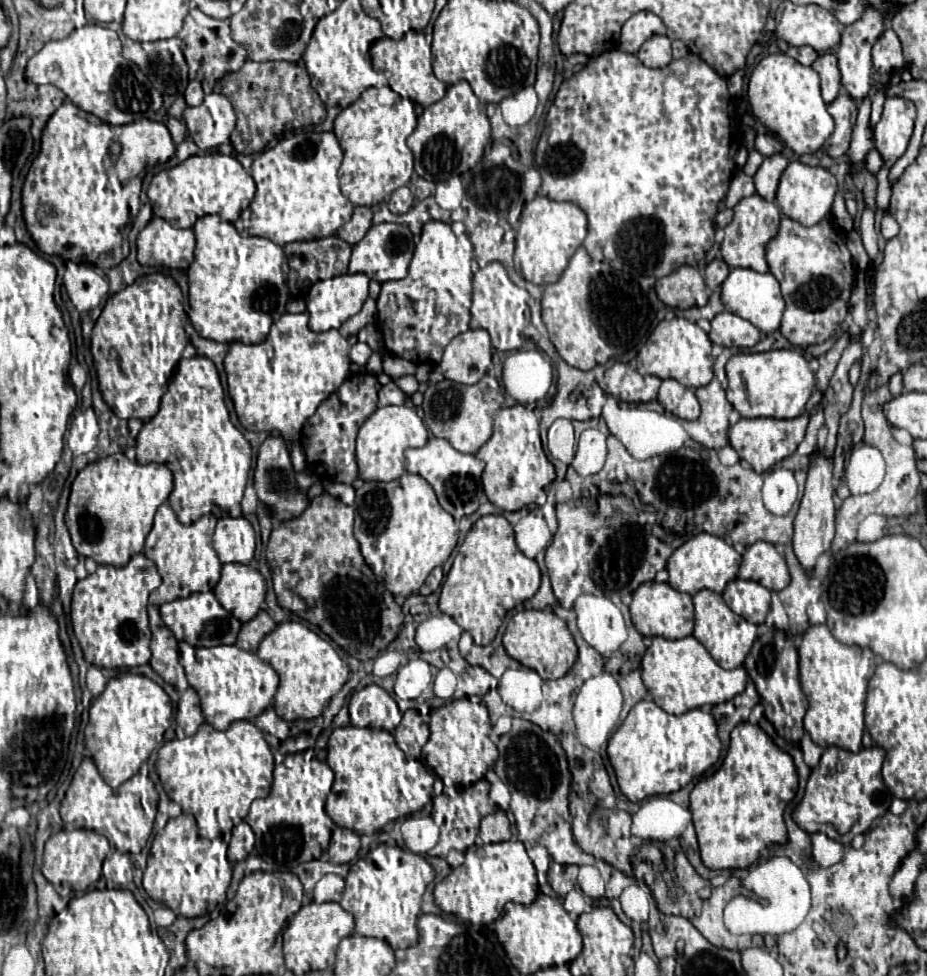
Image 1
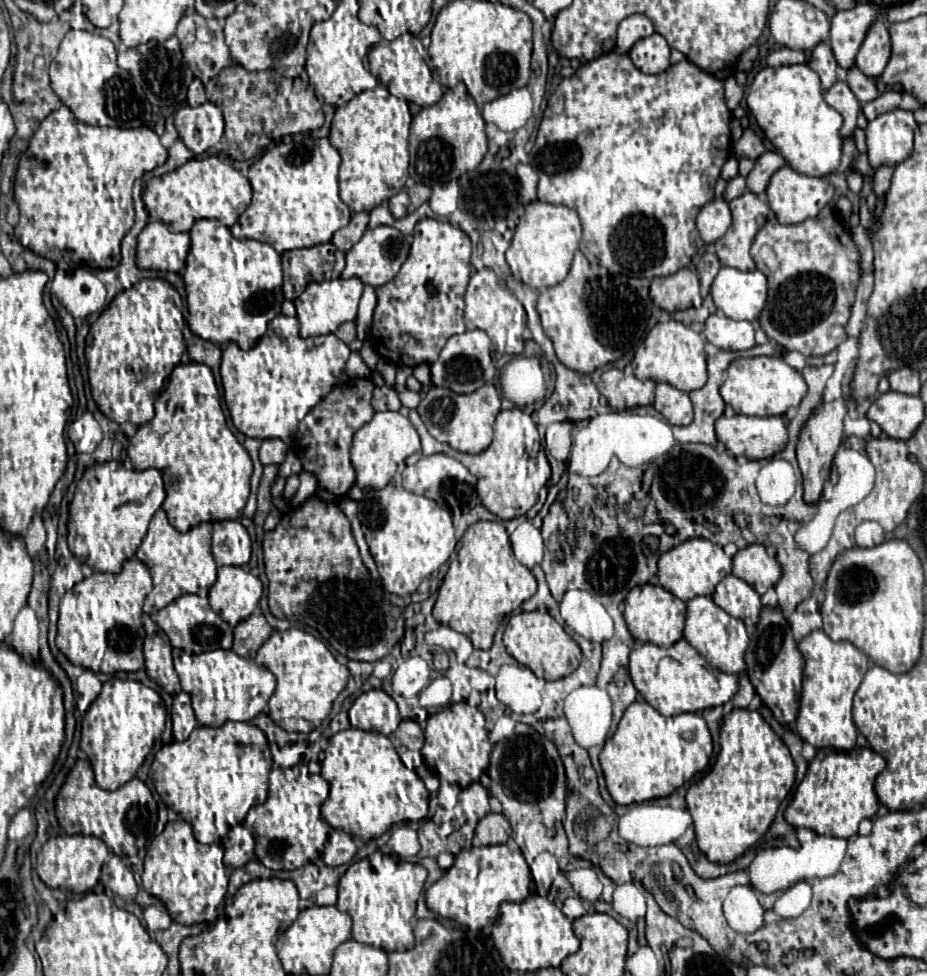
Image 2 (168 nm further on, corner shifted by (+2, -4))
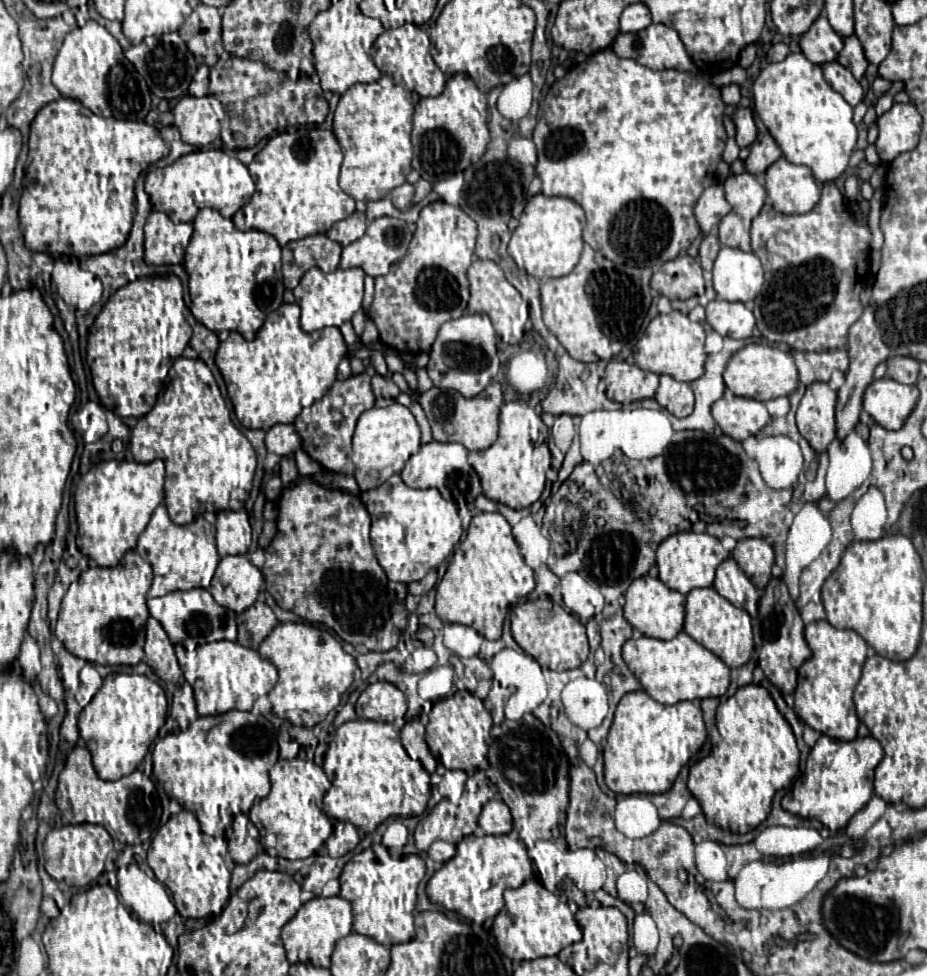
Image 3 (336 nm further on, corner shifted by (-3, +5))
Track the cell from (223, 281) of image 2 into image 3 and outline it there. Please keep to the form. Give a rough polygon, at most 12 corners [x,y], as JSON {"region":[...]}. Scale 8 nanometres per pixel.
{"region":[[194,219],[190,311],[256,337],[282,305],[278,241]]}

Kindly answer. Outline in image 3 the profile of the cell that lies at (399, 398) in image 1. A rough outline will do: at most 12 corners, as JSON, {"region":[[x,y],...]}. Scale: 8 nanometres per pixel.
{"region":[[372,377],[376,399],[390,401],[400,389],[390,377]]}

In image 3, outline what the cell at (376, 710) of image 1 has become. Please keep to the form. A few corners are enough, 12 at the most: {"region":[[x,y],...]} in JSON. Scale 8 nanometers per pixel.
{"region":[[392,683],[368,685],[356,703],[360,719],[392,723],[406,697]]}

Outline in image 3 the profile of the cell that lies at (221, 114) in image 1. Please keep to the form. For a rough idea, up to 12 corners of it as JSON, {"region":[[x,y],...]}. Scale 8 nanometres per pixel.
{"region":[[186,95],[172,115],[182,141],[202,147],[220,135],[210,95]]}

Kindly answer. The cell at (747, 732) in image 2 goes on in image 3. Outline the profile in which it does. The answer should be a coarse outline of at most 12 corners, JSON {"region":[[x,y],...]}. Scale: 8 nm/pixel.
{"region":[[760,685],[720,703],[692,765],[708,821],[748,833],[798,775],[788,721]]}

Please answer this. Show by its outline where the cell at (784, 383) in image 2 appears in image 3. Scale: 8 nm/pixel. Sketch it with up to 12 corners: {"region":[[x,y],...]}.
{"region":[[750,343],[732,355],[724,383],[766,403],[796,391],[788,351]]}

